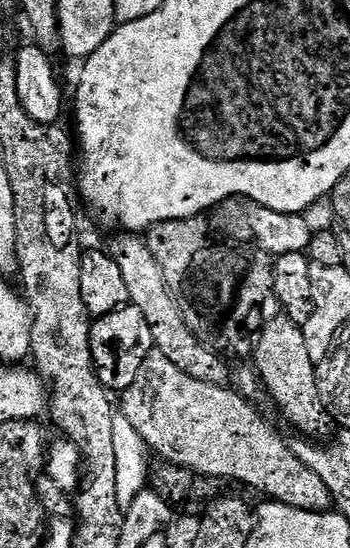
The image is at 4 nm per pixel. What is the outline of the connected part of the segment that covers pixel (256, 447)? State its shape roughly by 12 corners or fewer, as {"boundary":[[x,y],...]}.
{"boundary":[[157,350],[120,396],[151,453],[329,512],[320,474],[230,386]]}

